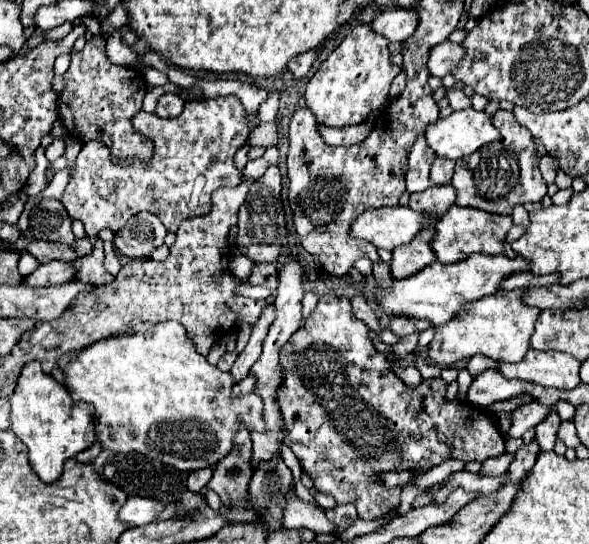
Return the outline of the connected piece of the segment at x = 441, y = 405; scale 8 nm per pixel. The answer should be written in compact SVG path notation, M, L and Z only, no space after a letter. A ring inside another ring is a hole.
M329 298L317 304L305 324L281 348L281 366L285 368L285 386L277 390L277 406L285 422L285 444L301 460L319 492L333 496L337 504L355 504L363 520L379 518L399 504L401 492L389 492L381 486L381 472L415 470L415 474L421 474L449 458L483 462L505 452L505 438L495 418L481 406L473 408L469 402L447 400L443 378L423 380L417 388L409 388L391 370L385 356L377 354L369 326L353 316L347 298Z

